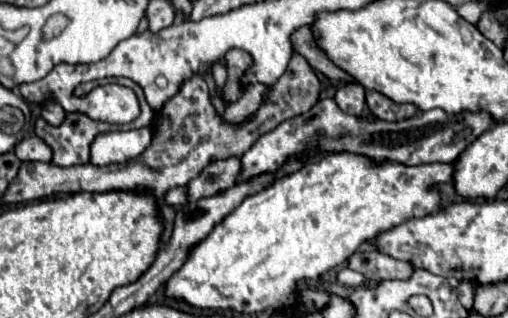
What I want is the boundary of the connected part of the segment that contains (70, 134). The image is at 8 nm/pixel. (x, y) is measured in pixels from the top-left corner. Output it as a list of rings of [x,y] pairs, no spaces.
[[[80,112],[66,114],[60,126],[52,126],[44,118],[36,118],[34,122],[34,134],[50,146],[52,150],[50,164],[56,166],[88,164],[92,140],[100,132],[108,130],[114,130],[114,126],[100,120],[92,120]]]

